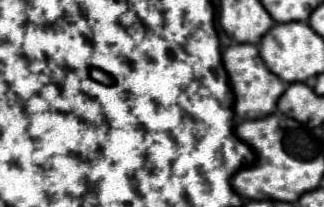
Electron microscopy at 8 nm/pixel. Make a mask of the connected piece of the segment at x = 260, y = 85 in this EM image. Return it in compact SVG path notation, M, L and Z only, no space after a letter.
M243 43L229 45L223 53L223 65L225 65L229 81L231 81L231 89L235 95L233 111L239 121L259 119L259 117L271 115L275 111L275 101L281 97L285 83L265 67L255 45L243 45Z

